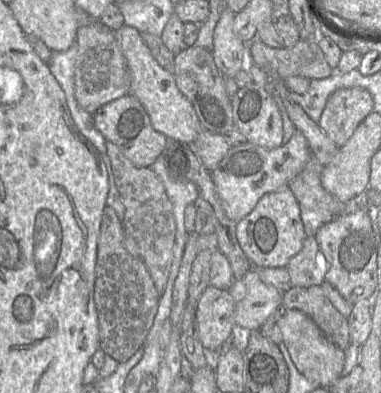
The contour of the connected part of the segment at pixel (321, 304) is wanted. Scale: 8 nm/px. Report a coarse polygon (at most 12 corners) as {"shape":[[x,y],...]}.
{"shape":[[322,286],[291,287],[282,309],[305,313],[339,349],[348,319]]}

